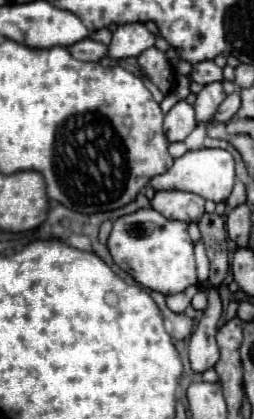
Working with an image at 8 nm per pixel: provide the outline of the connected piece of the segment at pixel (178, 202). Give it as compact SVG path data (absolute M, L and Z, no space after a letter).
M168 190L168 192L156 192L152 198L152 208L158 210L168 220L180 220L186 224L198 222L204 216L204 198L192 192L180 192L180 190Z

